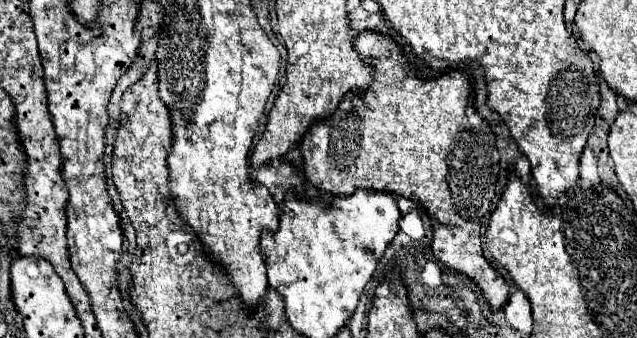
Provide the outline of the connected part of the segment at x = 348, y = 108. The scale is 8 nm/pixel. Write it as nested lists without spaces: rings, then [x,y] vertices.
[[[374,31],[360,33],[354,41],[354,49],[360,49],[360,57],[374,65],[374,81],[364,95],[342,101],[334,117],[314,123],[314,127],[304,135],[300,151],[304,157],[306,179],[318,191],[330,195],[344,197],[358,189],[366,189],[394,193],[416,201],[432,217],[432,255],[446,267],[470,277],[484,293],[486,305],[492,311],[502,309],[508,301],[508,283],[486,261],[480,247],[480,227],[484,225],[496,195],[496,179],[500,171],[498,151],[494,147],[490,125],[474,111],[472,72],[465,68],[451,69],[450,74],[420,79],[412,65],[408,65],[408,59],[396,41]]]

